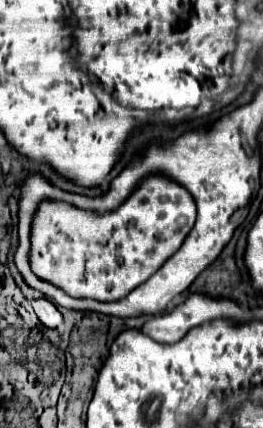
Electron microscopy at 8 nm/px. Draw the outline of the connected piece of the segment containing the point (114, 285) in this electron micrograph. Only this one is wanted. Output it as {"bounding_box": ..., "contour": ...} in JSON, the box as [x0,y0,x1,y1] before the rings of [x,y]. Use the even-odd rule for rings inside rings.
{"bounding_box":[31,176,197,302],"contour":[[[165,176],[145,178],[119,210],[107,212],[103,216],[65,206],[63,202],[41,202],[31,232],[33,272],[39,278],[53,282],[55,286],[61,286],[73,298],[93,298],[101,302],[121,300],[133,288],[143,284],[153,272],[157,272],[163,262],[179,250],[185,236],[195,224],[195,214],[197,208],[191,194]]]}

